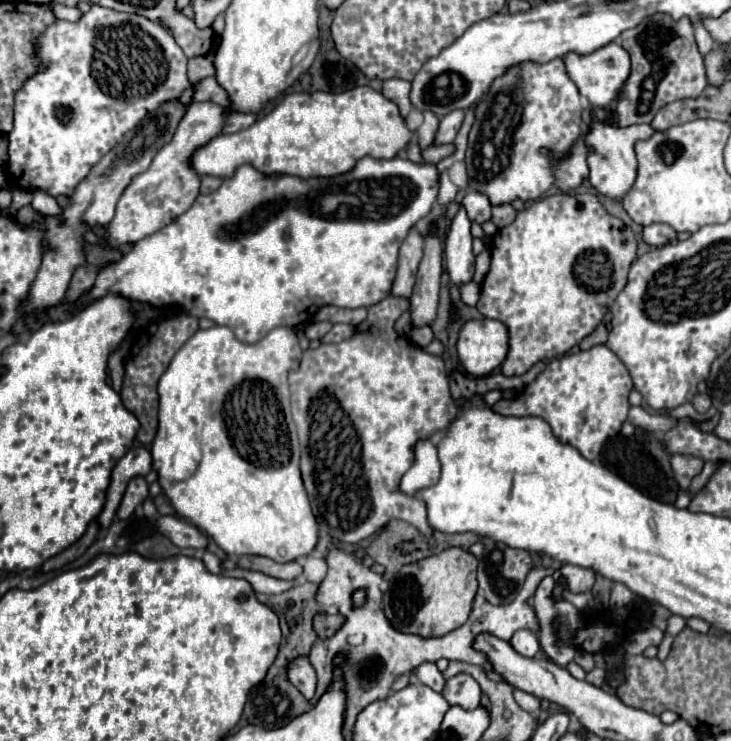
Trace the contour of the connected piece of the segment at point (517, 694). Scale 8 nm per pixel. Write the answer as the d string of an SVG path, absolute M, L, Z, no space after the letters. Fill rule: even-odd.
M514 689L513 694L515 701L522 709L530 713L536 713L540 711L541 706L540 706L540 700L538 698L528 693L524 693L523 691L520 691L518 689Z

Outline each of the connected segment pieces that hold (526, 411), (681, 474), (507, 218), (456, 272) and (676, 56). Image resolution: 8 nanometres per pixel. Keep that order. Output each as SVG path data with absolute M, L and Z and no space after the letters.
M596 345L588 351L580 351L574 355L564 355L564 357L556 357L554 361L550 361L546 365L546 369L522 391L522 395L518 395L516 399L500 399L492 411L500 413L500 415L538 415L544 421L548 421L548 425L552 427L554 433L562 443L572 445L574 449L580 451L582 457L586 457L588 461L598 459L600 449L604 445L604 441L608 437L614 437L622 423L628 417L628 393L634 389L630 373L626 369L626 365L616 357L616 353L612 353L612 349L608 349L606 345Z
M672 455L670 457L670 461L672 461L672 469L674 469L674 477L676 477L676 481L678 481L678 485L682 487L682 489L688 489L688 485L690 485L690 481L692 481L692 477L696 475L696 473L700 473L700 469L702 469L702 459L698 459L698 457L688 457L688 455Z
M500 205L500 207L492 207L492 223L502 229L506 225L510 225L514 219L516 219L516 209L512 205Z
M464 209L456 213L450 225L450 233L446 239L446 261L450 281L460 287L470 283L474 277L474 253L472 253L472 235L470 235L470 219Z
M654 13L652 17L644 17L644 21L634 29L624 31L618 37L618 43L630 53L632 61L628 81L624 83L624 89L614 105L620 117L620 127L650 123L656 111L664 105L678 99L698 97L708 85L702 55L698 53L694 41L694 25L688 21L688 17L674 21L668 17L668 13Z

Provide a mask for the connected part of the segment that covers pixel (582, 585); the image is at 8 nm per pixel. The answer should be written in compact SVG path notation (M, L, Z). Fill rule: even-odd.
M562 565L560 573L568 579L570 591L572 593L584 593L590 591L594 585L594 577L596 573L592 569L584 569L584 567L576 567L576 565Z

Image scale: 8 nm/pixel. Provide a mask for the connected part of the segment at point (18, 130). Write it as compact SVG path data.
M92 5L92 9L88 13L84 13L84 17L78 23L70 23L70 21L58 21L54 25L50 25L36 41L40 45L40 61L44 65L44 71L38 73L36 77L28 79L20 91L16 91L16 103L14 103L14 129L8 135L8 165L6 165L6 179L10 185L20 187L20 189L28 189L28 191L44 191L52 197L58 195L72 195L74 187L88 175L90 167L96 165L128 131L132 131L148 113L152 113L152 109L158 109L164 101L174 101L182 95L184 89L190 87L190 81L186 77L186 55L182 53L182 49L178 47L178 43L174 41L174 37L170 33L164 31L162 25L140 17L140 15L130 15L130 13L116 13L112 9L100 7L100 5Z

